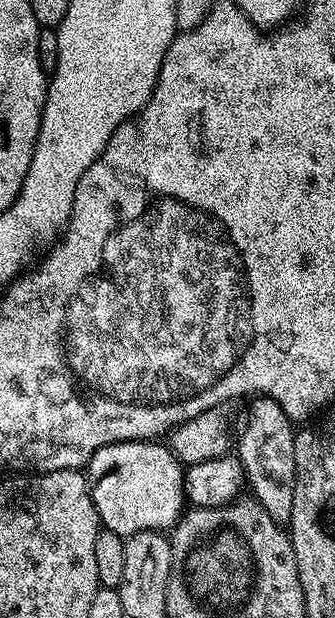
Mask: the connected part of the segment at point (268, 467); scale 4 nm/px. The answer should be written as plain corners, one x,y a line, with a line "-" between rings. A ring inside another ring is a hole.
258,395
250,403
242,434
236,437
236,456
242,464
245,484
254,492
251,493
253,500
258,501
274,521
286,523
292,515
292,495
296,491
296,425
276,399

